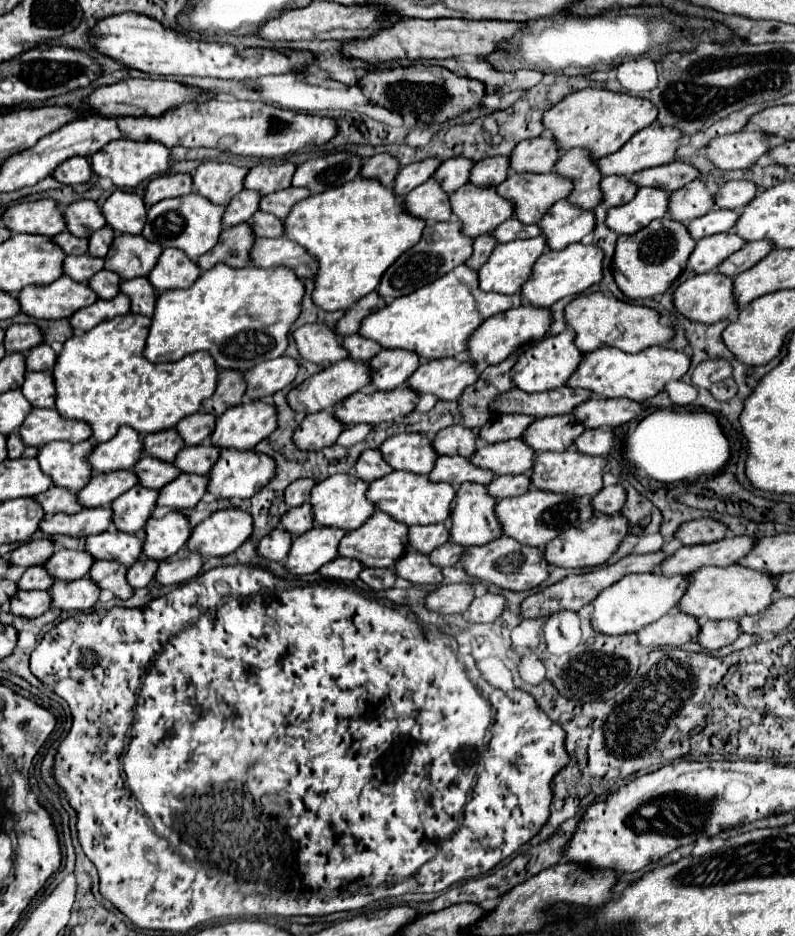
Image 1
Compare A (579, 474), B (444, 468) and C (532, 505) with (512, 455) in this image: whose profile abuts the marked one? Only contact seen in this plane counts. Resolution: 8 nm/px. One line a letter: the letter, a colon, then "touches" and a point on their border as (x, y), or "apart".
A: touches (533, 463)
B: touches (482, 466)
C: apart

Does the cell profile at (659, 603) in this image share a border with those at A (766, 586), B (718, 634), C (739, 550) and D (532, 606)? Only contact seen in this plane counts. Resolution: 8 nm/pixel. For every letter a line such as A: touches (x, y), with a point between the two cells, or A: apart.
A: touches (685, 592)
B: apart
C: touches (673, 574)
D: touches (622, 578)

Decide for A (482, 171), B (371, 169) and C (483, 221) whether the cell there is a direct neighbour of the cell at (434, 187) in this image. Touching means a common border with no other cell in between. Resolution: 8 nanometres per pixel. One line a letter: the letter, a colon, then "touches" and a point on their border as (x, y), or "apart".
A: apart
B: apart
C: touches (451, 206)

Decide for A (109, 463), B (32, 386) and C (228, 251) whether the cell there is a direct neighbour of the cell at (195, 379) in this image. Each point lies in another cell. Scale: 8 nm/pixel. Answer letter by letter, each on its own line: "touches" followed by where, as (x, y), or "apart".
A: touches (117, 432)
B: touches (55, 388)
C: apart

